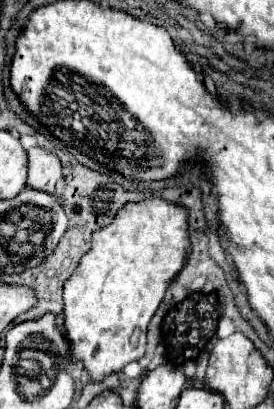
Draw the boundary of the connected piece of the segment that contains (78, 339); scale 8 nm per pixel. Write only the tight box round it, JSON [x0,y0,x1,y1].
[64,196,188,380]

